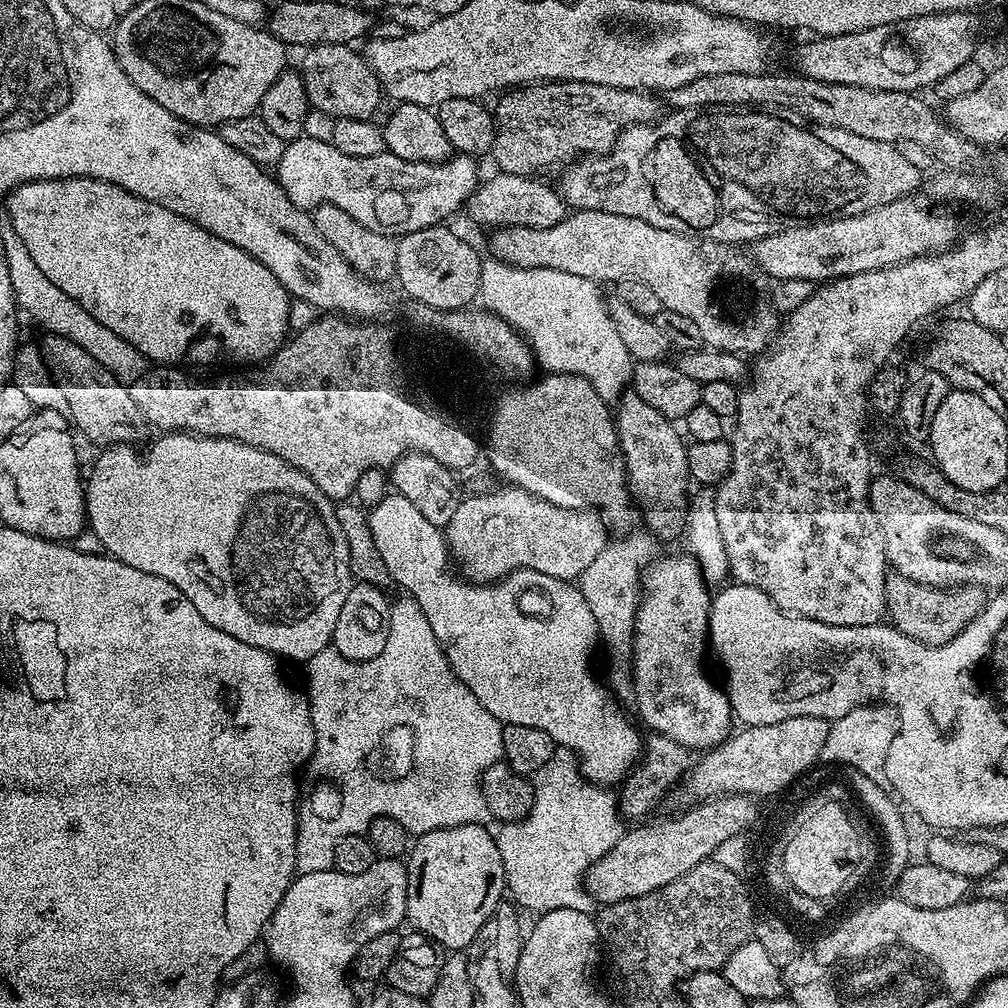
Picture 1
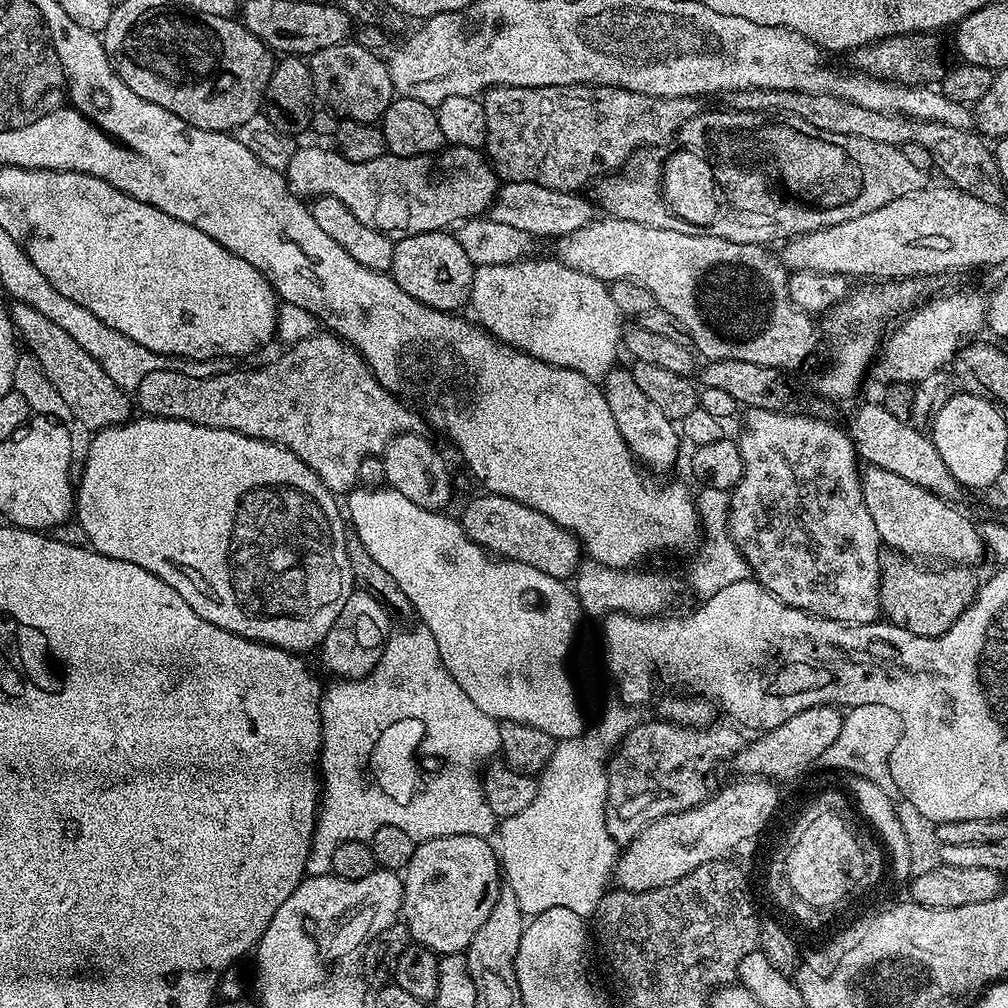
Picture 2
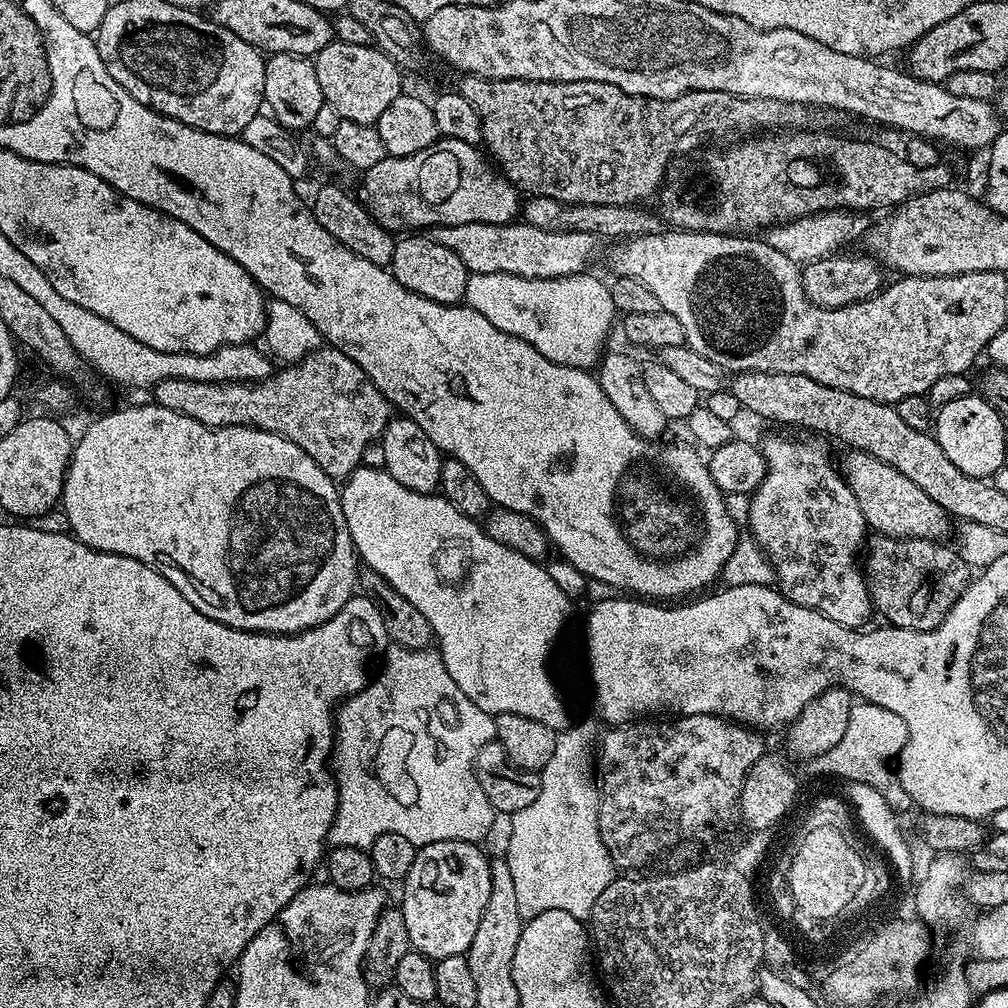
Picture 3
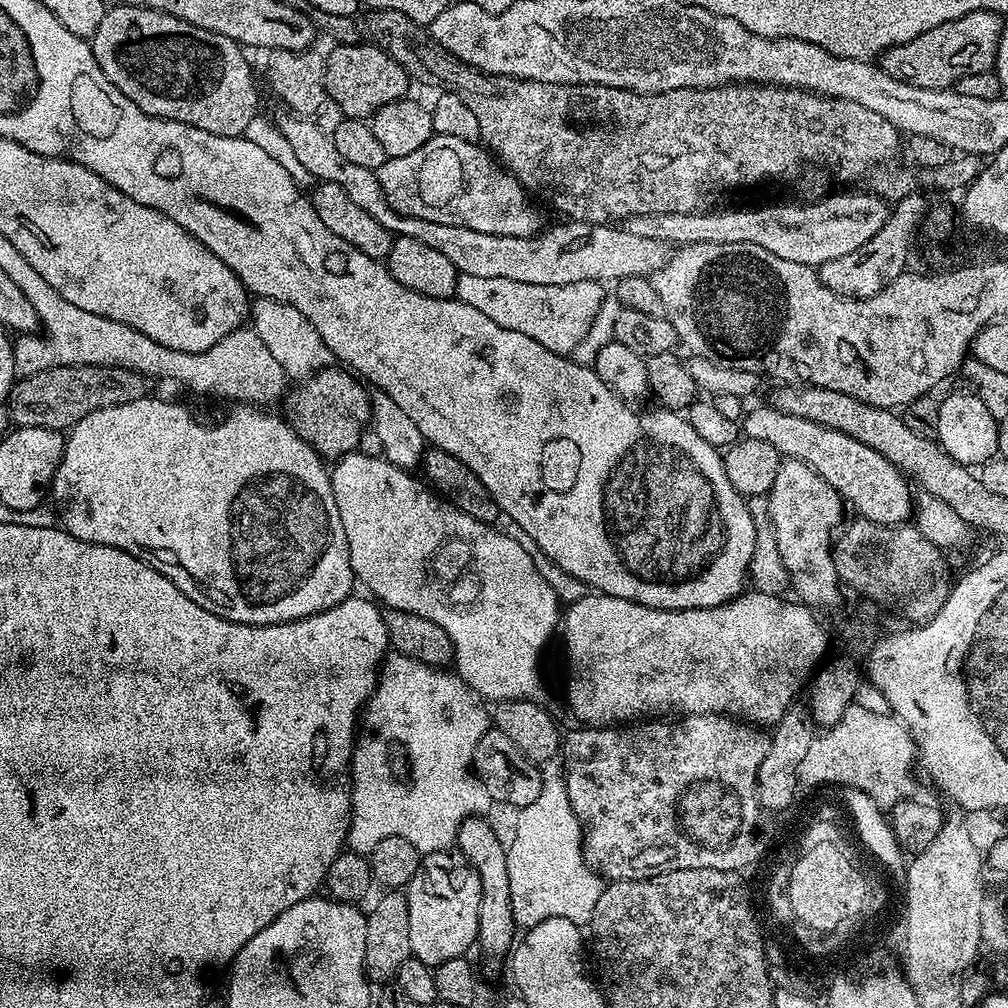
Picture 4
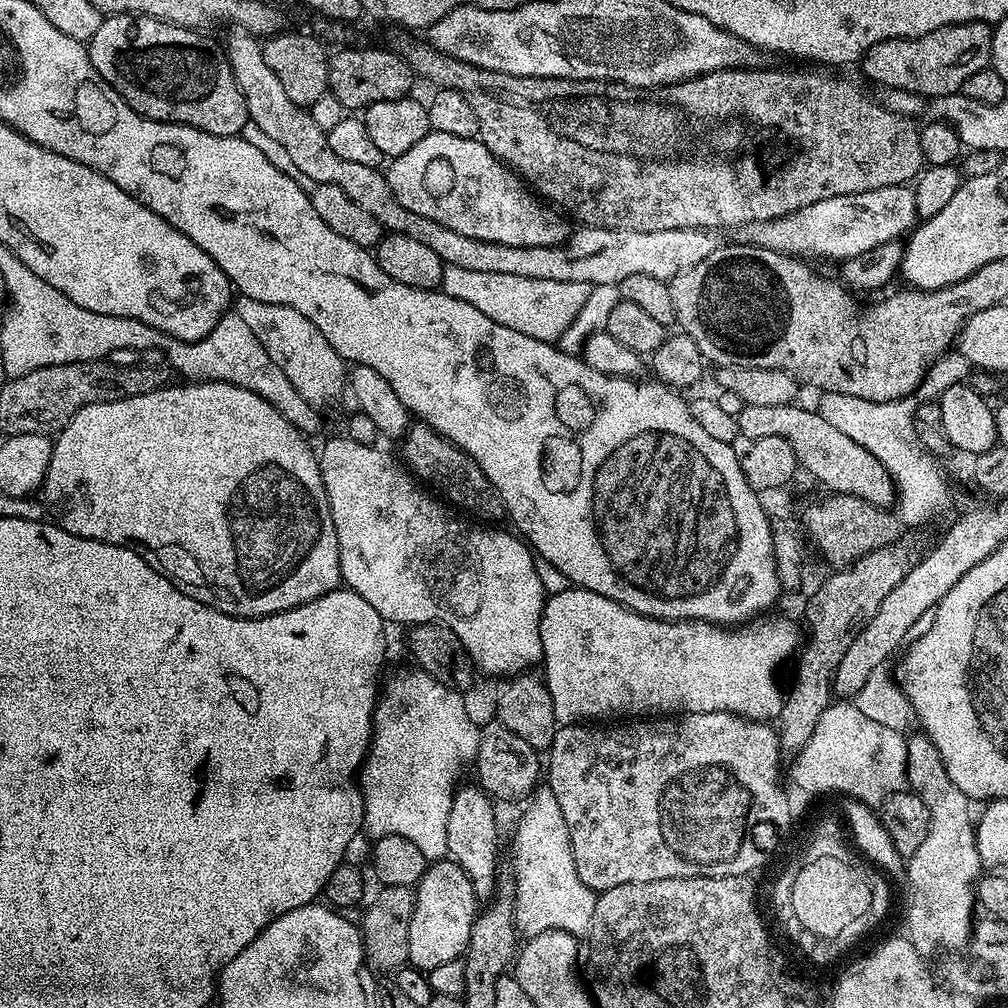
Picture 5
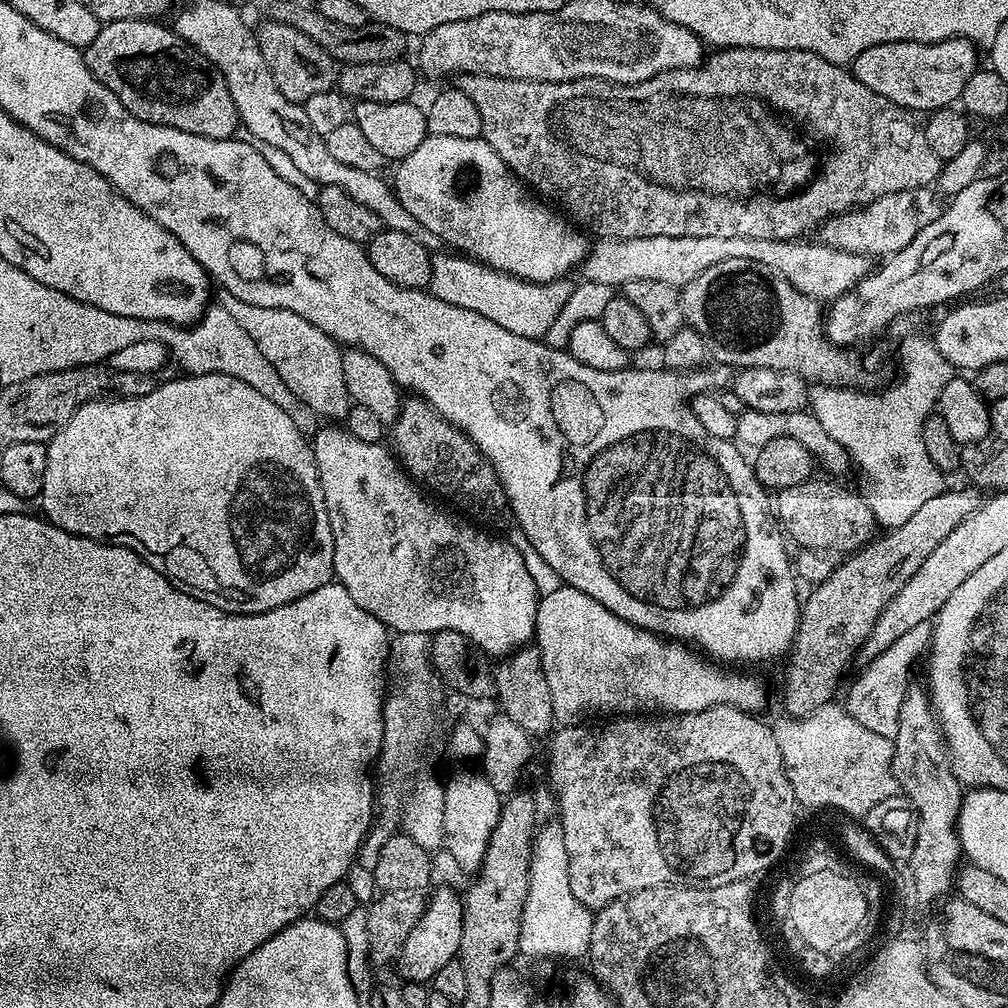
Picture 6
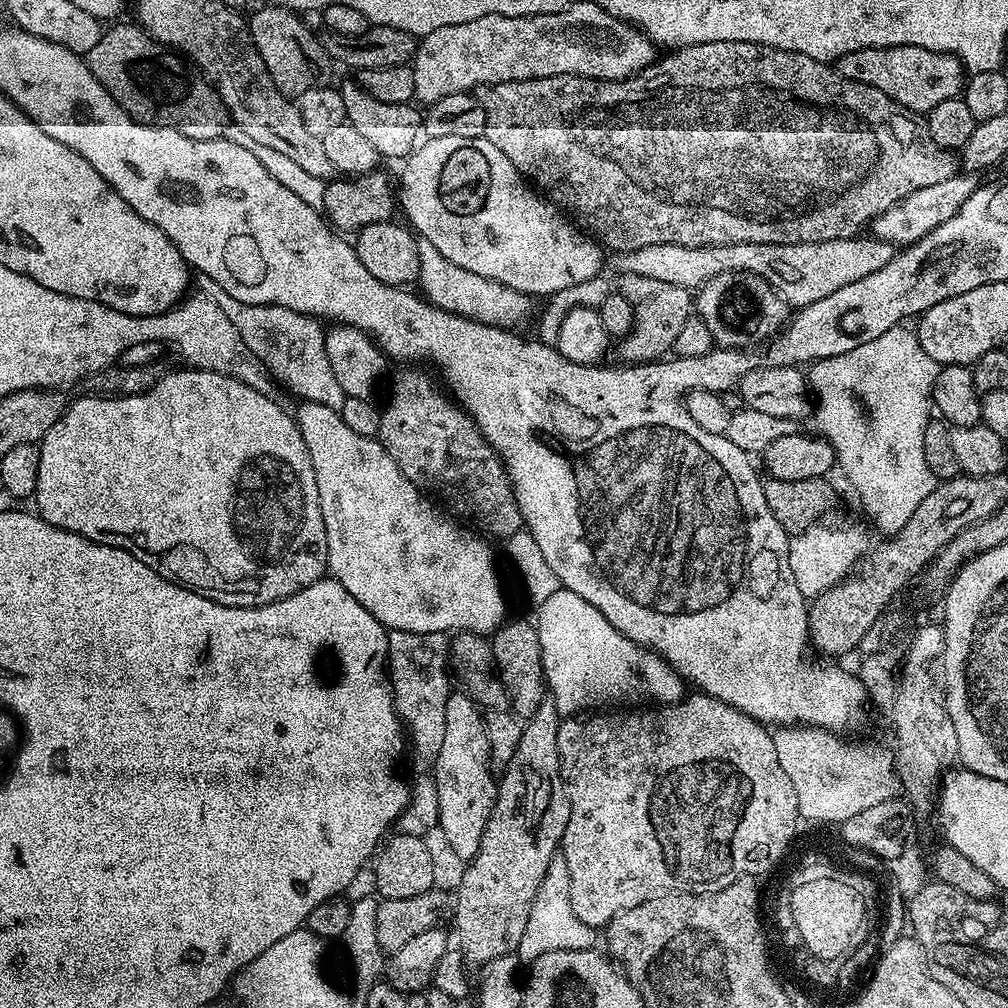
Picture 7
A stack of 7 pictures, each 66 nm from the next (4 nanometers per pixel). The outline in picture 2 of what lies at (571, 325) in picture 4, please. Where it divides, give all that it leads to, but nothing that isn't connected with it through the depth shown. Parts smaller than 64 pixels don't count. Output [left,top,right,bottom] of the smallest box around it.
[470,258,622,382]

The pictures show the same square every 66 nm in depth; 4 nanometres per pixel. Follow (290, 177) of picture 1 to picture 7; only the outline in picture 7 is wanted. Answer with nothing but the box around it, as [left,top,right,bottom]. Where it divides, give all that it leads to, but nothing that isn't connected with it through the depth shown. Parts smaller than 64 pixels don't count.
[398,136,605,298]

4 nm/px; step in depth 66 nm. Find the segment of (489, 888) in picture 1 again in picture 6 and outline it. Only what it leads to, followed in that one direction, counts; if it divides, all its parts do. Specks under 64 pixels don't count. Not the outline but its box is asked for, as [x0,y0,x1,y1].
[398,888,464,984]

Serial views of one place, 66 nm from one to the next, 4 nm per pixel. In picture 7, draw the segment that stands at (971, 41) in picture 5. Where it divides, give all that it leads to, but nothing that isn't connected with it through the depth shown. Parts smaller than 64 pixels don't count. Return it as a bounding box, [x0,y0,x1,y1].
[835,46,966,114]

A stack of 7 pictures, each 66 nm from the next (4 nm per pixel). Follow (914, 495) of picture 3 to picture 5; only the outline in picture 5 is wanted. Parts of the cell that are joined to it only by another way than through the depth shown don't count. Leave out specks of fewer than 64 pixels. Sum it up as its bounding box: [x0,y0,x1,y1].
[736,402,896,510]

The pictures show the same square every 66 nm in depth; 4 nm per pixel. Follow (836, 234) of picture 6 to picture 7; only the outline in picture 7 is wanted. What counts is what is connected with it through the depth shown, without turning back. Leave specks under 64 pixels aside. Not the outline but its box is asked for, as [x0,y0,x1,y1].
[870,174,978,246]

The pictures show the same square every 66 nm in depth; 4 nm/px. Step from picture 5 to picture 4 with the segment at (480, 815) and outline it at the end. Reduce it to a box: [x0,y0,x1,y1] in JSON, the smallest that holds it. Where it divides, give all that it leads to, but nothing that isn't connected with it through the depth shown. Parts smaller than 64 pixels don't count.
[455,818,518,960]

